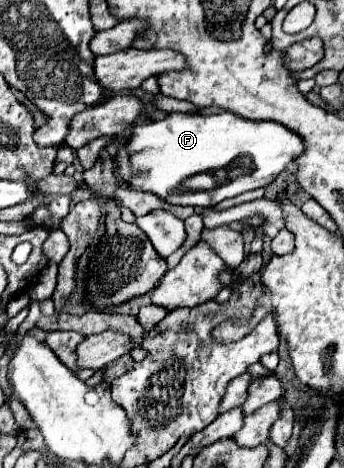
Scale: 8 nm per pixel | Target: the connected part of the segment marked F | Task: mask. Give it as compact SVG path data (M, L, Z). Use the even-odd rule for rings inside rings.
M230 111L216 115L200 113L170 113L162 121L150 121L136 125L130 137L130 143L118 151L120 177L128 181L134 189L152 191L158 197L166 199L172 205L194 205L194 207L214 207L216 203L236 197L244 191L270 185L300 153L304 151L304 139L276 121L252 121ZM198 173L208 173L214 179L214 187L208 191L188 191L182 189L182 183Z

